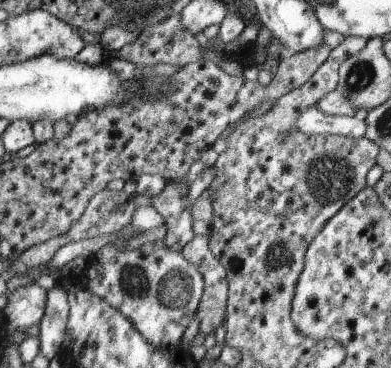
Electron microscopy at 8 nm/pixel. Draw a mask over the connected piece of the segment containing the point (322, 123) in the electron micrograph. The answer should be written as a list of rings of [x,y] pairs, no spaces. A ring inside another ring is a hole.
[[[311,106],[308,110],[304,110],[294,126],[305,135],[338,135],[349,136],[350,138],[362,138],[366,134],[366,122],[361,116],[340,116],[340,115],[325,115],[318,112],[315,106]]]

